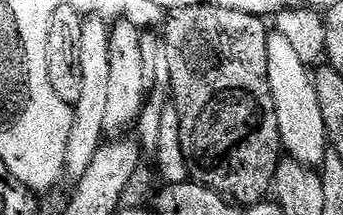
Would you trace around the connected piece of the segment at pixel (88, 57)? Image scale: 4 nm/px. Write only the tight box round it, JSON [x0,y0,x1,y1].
[67,16,111,175]

